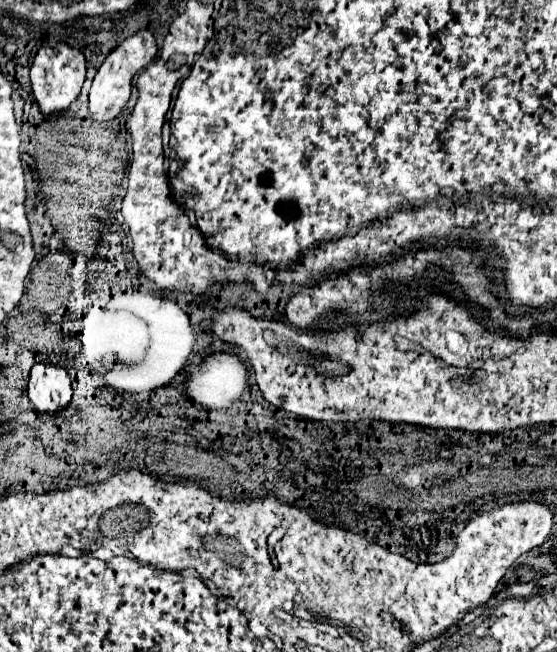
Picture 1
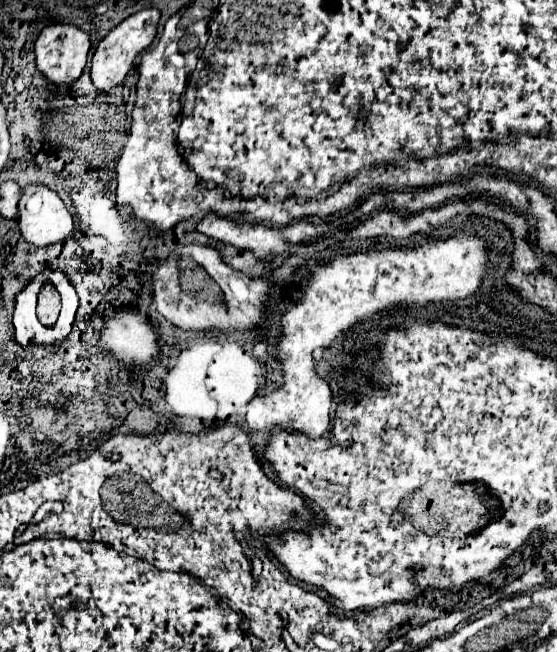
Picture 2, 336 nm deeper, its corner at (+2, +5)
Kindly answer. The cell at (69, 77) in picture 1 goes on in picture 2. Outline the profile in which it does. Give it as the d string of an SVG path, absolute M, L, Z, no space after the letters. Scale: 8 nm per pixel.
M53 23L47 25L37 41L35 41L35 55L37 55L37 67L39 71L53 83L67 83L77 81L83 73L83 67L87 63L87 53L91 47L91 37L83 29L69 25L69 23Z

